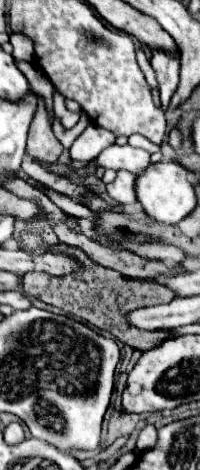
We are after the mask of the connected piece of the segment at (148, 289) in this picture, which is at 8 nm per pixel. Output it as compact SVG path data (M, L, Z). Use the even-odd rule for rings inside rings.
M74 257L84 271L80 273L68 273L62 277L54 277L50 273L42 271L30 271L22 277L22 287L24 293L30 297L36 297L48 305L54 305L58 309L64 309L70 315L76 315L80 319L86 319L92 327L100 331L108 331L114 339L122 341L124 345L130 345L132 349L138 351L148 351L158 347L162 341L170 339L170 333L166 331L142 331L136 329L128 323L126 315L138 307L150 307L150 305L160 305L160 303L170 303L174 301L176 295L172 289L160 283L112 283L110 281L110 269L100 267L92 263L88 257Z

